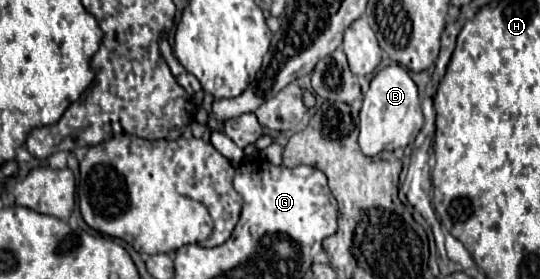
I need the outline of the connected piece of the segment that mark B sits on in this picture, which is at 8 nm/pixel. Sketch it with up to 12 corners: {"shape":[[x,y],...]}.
{"shape":[[403,66],[373,76],[359,118],[365,156],[405,148],[423,128]]}

